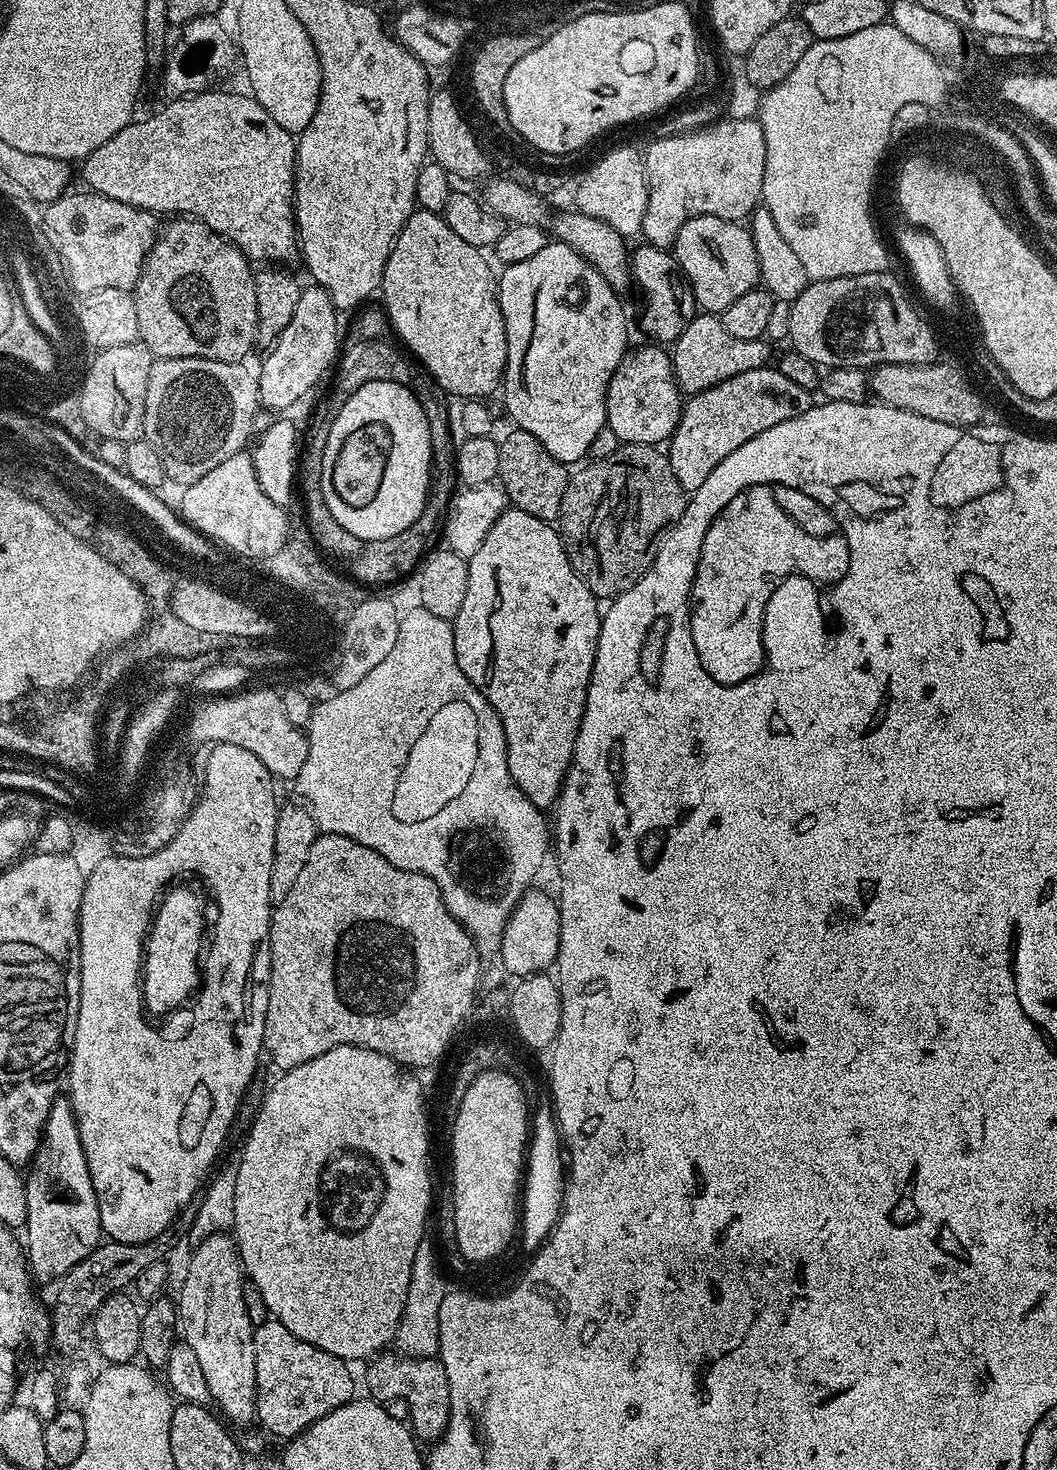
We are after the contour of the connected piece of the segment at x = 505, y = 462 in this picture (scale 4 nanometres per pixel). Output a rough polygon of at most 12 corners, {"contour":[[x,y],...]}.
{"contour":[[534,434],[499,441],[511,507],[556,522],[569,469]]}

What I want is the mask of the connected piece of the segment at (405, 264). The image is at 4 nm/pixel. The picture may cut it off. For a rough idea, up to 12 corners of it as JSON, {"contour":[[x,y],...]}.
{"contour":[[413,211],[387,319],[445,393],[488,398],[508,357],[498,276]]}

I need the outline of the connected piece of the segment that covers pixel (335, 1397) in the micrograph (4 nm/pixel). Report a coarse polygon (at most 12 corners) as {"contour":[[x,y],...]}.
{"contour":[[255,1325],[255,1419],[299,1436],[357,1395],[346,1361]]}

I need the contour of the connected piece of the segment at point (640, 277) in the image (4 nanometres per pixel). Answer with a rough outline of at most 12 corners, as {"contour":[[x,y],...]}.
{"contour":[[630,252],[649,341],[671,346],[698,314],[675,255]]}

